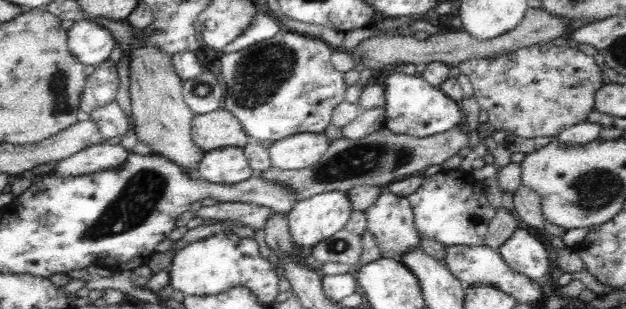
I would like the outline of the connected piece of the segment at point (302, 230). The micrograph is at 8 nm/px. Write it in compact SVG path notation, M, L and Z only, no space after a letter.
M340 191L318 193L296 202L287 214L292 242L312 247L332 237L345 228L353 211L349 195Z

